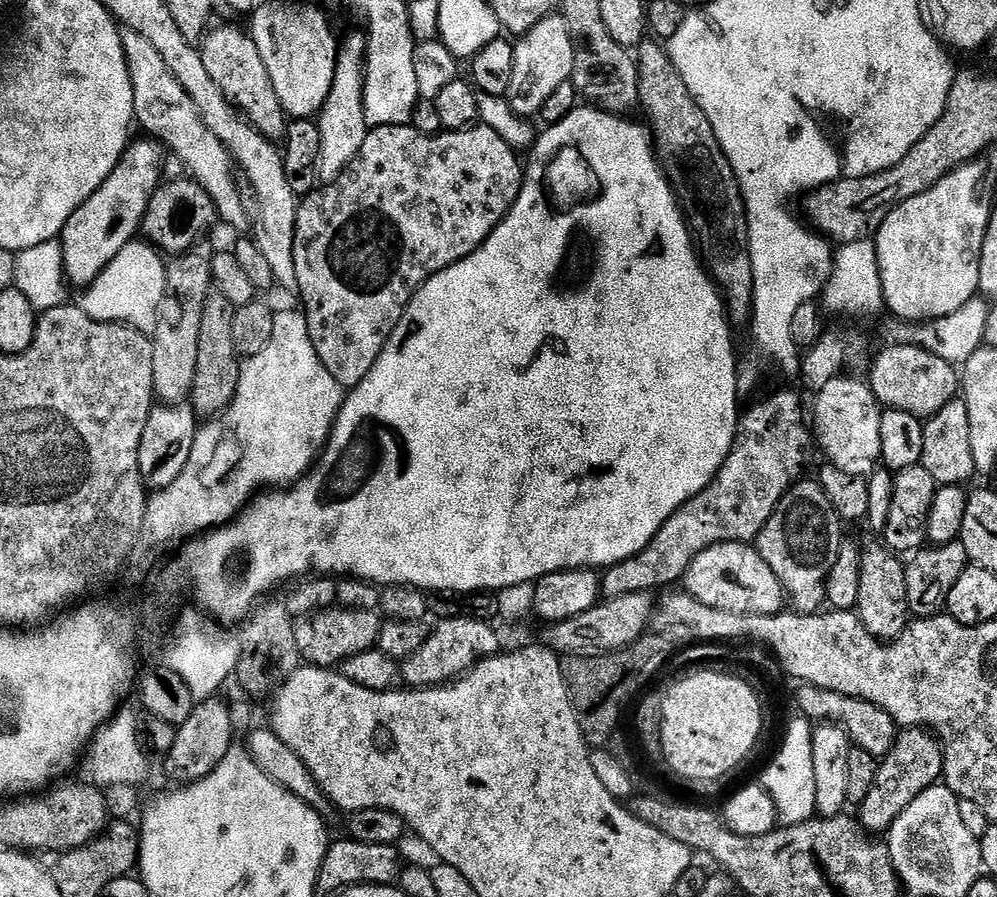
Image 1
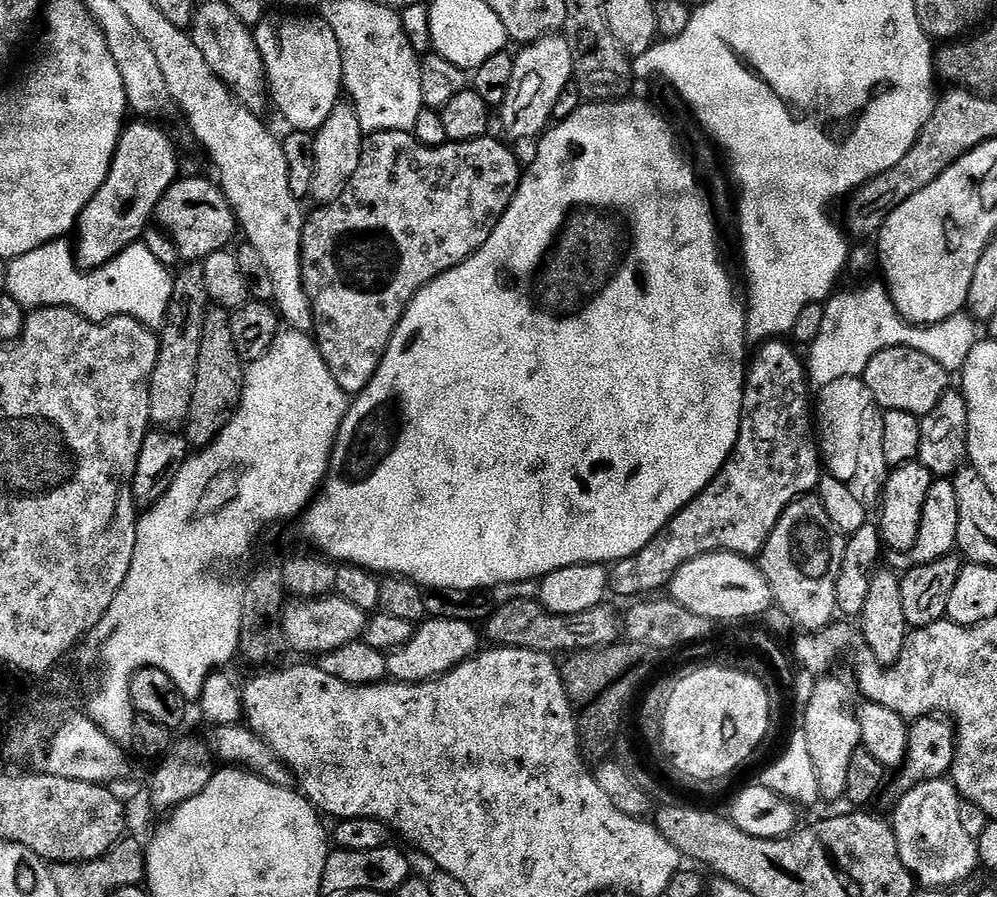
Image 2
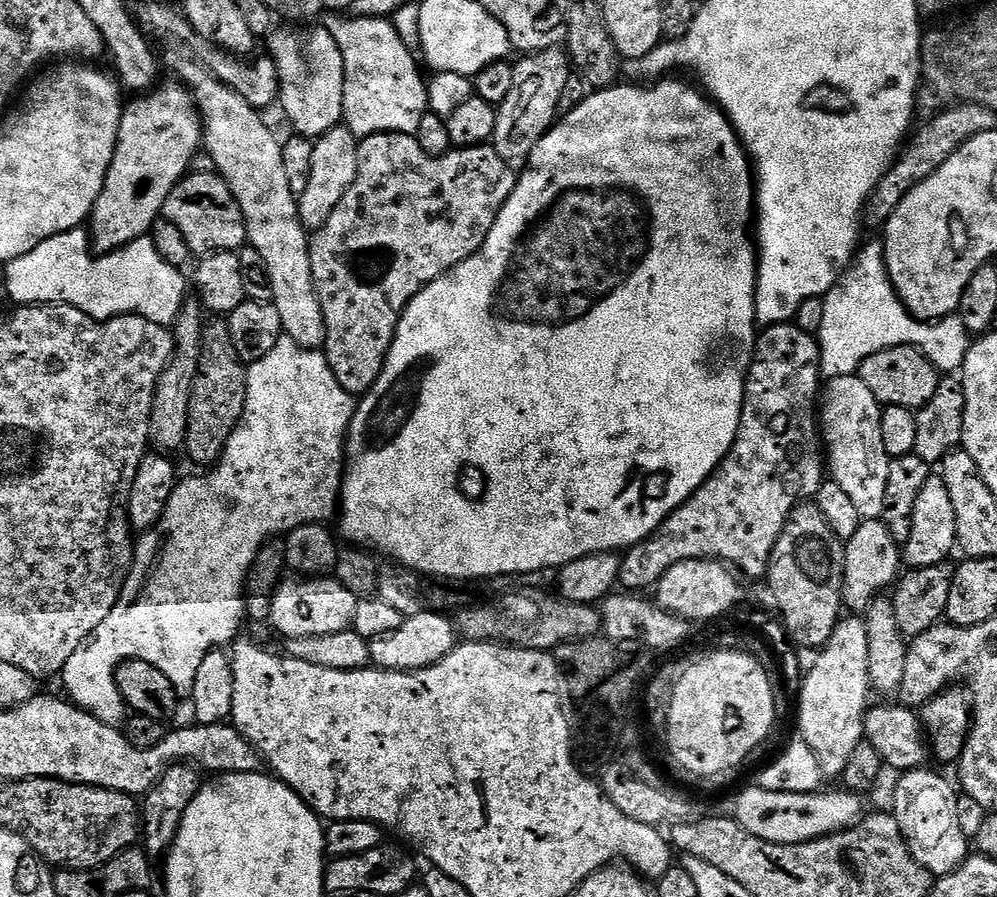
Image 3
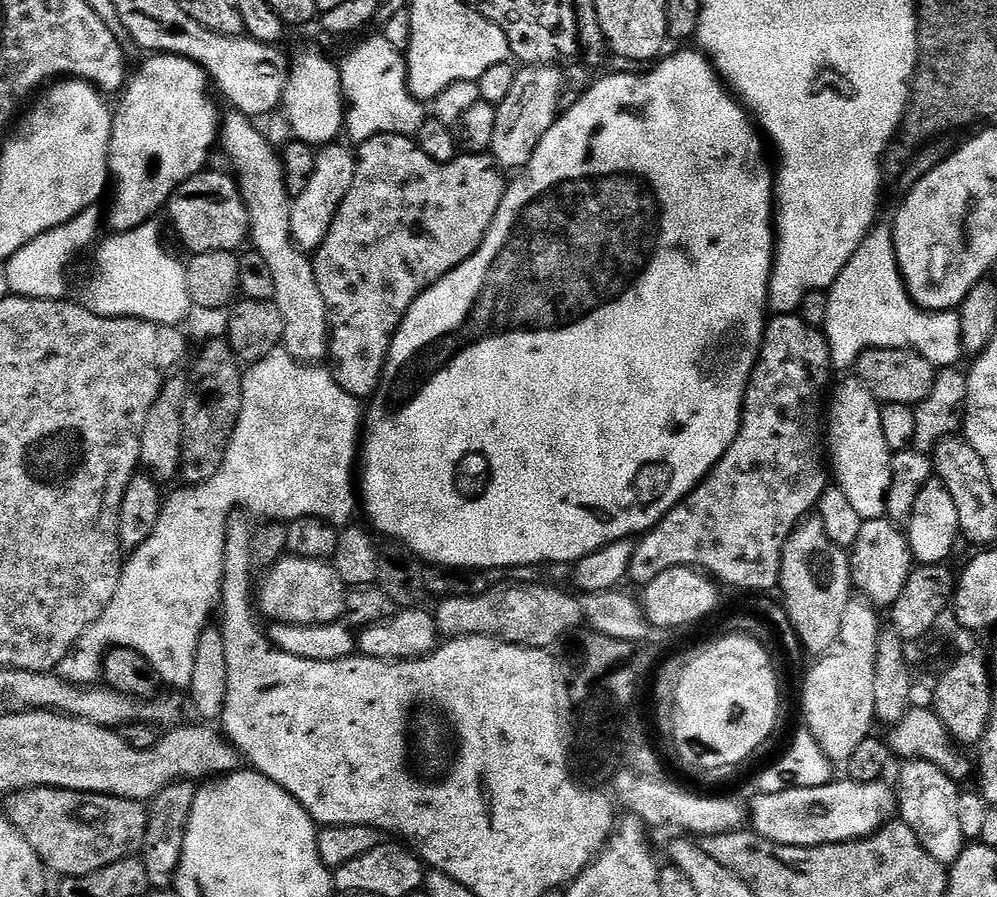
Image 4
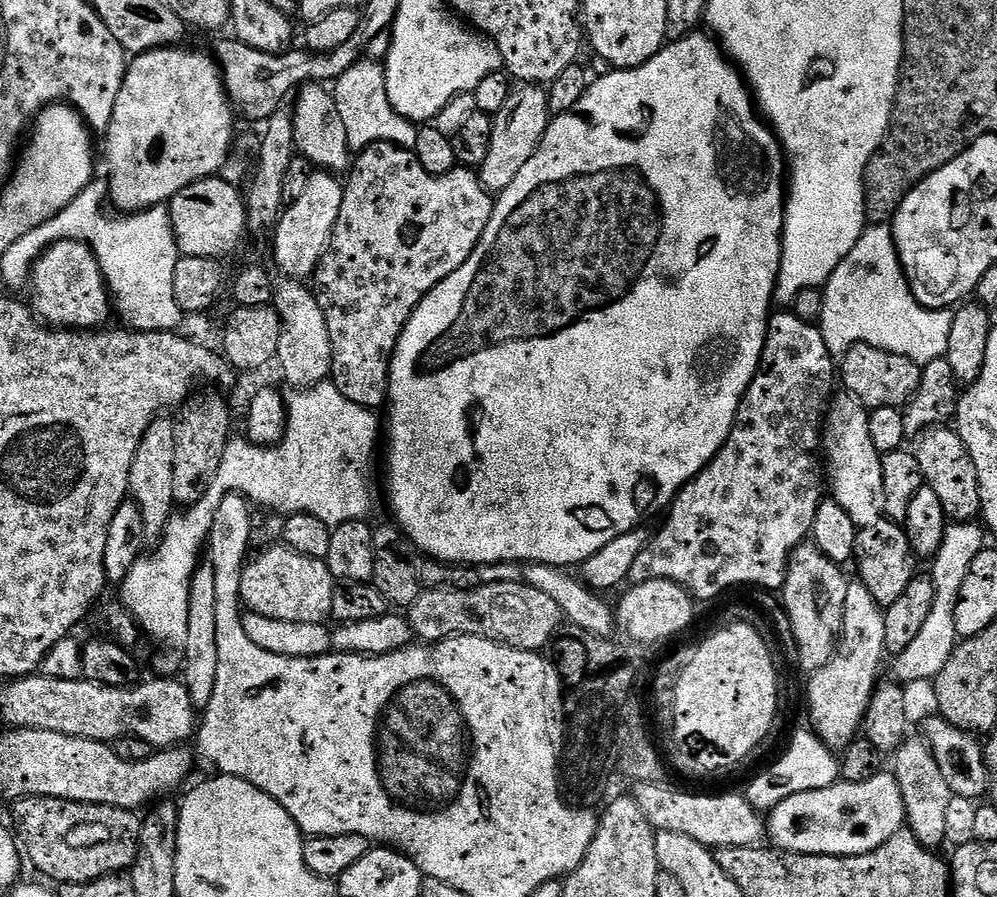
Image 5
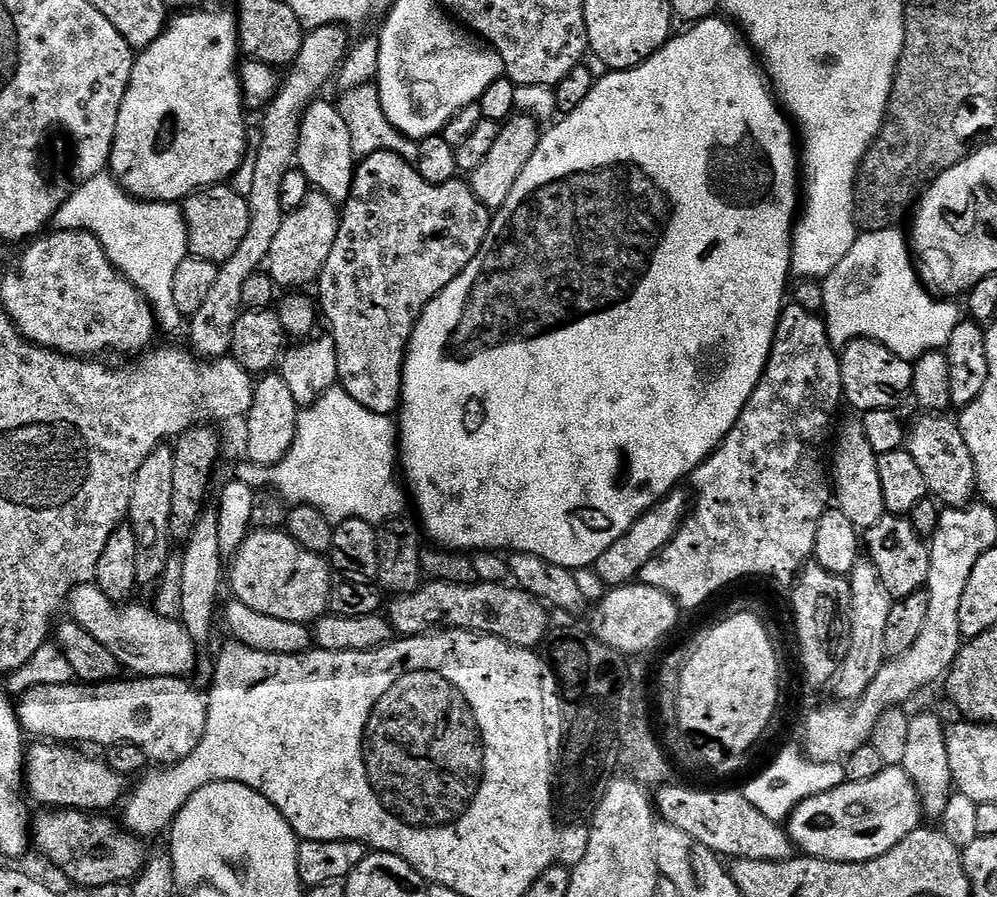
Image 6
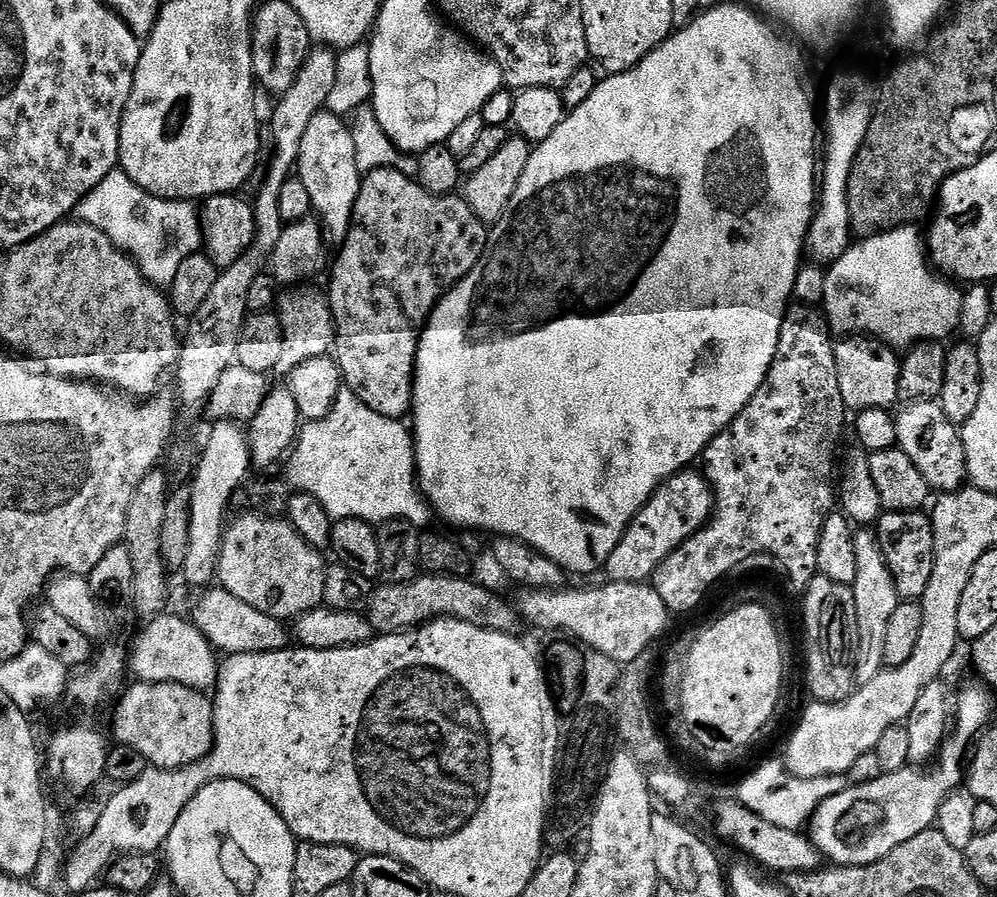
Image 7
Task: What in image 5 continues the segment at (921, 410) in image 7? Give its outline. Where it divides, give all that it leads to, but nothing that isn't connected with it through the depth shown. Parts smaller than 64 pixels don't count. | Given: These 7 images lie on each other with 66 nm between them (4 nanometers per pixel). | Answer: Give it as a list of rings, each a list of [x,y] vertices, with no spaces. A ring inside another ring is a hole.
[[[955,427],[929,428],[919,437],[920,445],[914,448],[918,466],[924,475],[925,485],[933,488],[944,507],[947,519],[952,522],[972,522],[981,515],[980,483],[974,462],[956,433]]]

